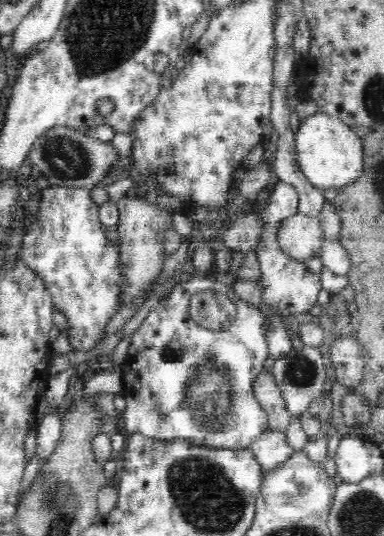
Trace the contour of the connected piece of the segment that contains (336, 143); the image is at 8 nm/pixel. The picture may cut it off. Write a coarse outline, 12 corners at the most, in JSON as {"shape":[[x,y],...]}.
{"shape":[[318,112],[295,134],[298,168],[332,189],[364,171],[351,126]]}

